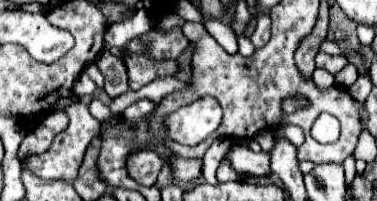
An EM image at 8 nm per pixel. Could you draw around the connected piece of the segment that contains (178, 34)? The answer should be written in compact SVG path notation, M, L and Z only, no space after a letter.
M175 27L170 32L158 32L152 28L144 36L128 42L126 50L144 52L146 46L150 48L150 56L160 60L160 58L178 58L190 46L190 42L182 34L180 27Z

